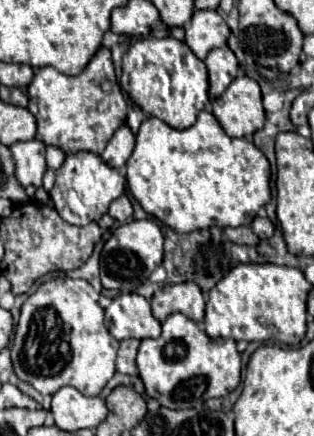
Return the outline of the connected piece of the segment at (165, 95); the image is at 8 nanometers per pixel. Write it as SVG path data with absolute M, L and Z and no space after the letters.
M147 37L135 41L123 55L121 87L143 109L143 113L161 119L173 129L187 129L195 123L197 113L209 103L207 69L193 51L173 37Z

